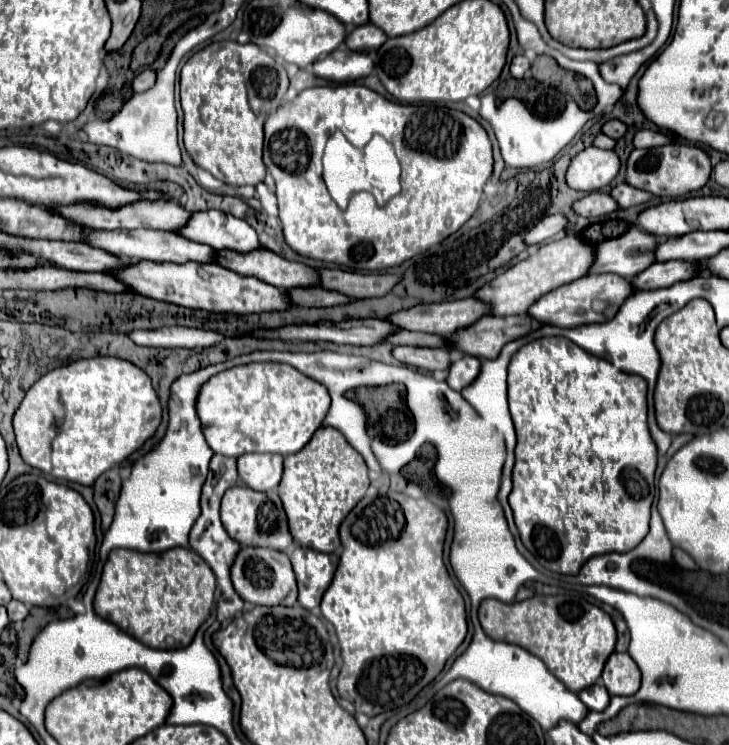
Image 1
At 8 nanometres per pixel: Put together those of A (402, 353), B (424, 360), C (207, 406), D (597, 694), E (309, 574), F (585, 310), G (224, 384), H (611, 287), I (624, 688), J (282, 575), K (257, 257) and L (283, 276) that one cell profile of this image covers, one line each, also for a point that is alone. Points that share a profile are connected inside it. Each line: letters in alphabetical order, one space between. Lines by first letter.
A B
C G
D
E
F H
I
J
K L

